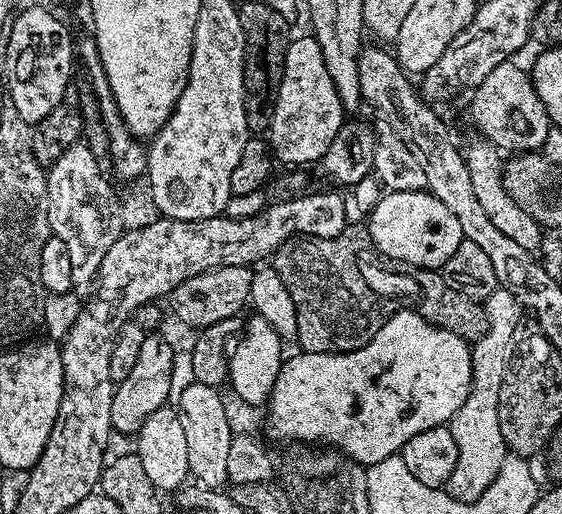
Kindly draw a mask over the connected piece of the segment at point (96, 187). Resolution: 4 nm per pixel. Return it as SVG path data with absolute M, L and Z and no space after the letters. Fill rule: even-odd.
M78 140L47 170L48 178L48 228L51 236L62 239L66 247L68 258L70 258L70 279L72 280L75 292L80 295L87 294L90 286L95 282L98 275L98 267L102 267L102 258L110 246L125 232L125 225L122 223L121 198L112 190L110 182L104 178L100 171L97 154L90 151L90 147L83 140Z

